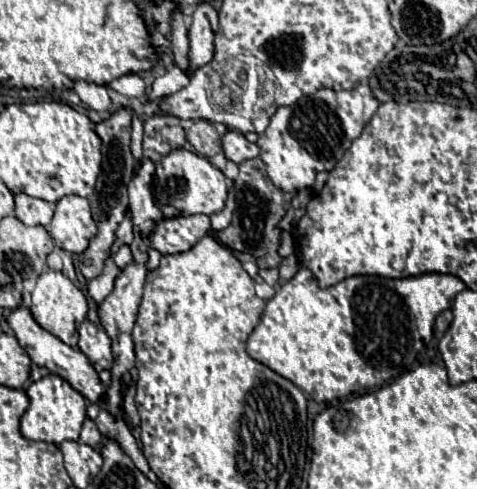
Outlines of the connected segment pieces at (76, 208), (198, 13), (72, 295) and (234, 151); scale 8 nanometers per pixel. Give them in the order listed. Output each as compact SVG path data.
M63 196L57 202L49 234L55 246L73 254L83 252L89 246L89 240L97 234L89 202L81 196Z
M201 2L197 4L195 12L193 12L193 24L189 28L189 74L195 68L201 68L205 64L209 64L213 60L213 38L215 38L215 30L219 26L219 16L213 4L209 2Z
M49 268L37 278L37 286L31 292L31 314L37 320L37 324L43 326L47 332L55 334L71 348L77 348L77 340L79 340L77 324L81 324L83 316L87 316L87 300L83 292L63 272Z
M229 130L223 136L223 152L231 162L241 164L241 162L245 162L249 158L255 158L259 154L259 148L253 142L249 142L241 132Z

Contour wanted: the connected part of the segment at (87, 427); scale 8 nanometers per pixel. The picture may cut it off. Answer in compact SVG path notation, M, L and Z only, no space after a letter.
M87 418L87 420L83 422L83 430L81 430L79 440L81 440L83 444L93 446L93 448L97 448L97 446L101 444L101 434L99 434L99 430L97 430L97 426L95 426L95 422L93 422L91 418Z

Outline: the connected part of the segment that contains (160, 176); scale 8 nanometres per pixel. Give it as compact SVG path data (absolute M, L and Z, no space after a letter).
M185 148L171 150L157 162L151 190L153 190L153 198L155 198L157 206L169 204L185 216L189 216L189 214L211 216L211 214L223 210L225 200L227 200L227 184L225 184L223 172L217 170L207 158L197 156L195 152L189 152Z

